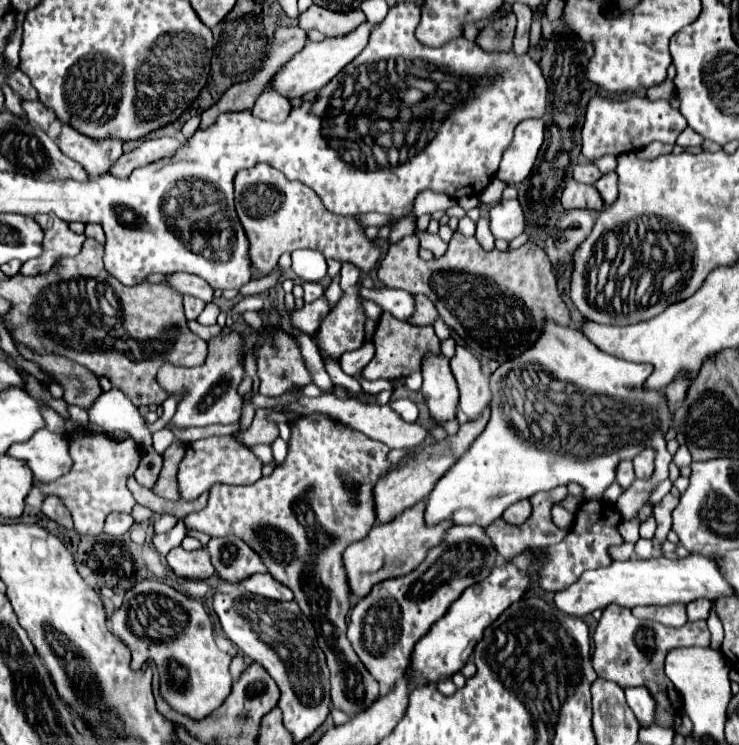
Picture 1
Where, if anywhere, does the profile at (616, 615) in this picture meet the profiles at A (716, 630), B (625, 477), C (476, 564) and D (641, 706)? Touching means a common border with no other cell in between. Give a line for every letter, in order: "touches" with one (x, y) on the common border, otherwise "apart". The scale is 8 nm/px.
A: touches (709, 632)
B: apart
C: apart
D: touches (651, 695)

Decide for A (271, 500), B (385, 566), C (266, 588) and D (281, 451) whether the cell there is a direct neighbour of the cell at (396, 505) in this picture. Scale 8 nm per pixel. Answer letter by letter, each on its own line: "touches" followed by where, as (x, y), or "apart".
A: touches (372, 493)
B: touches (399, 514)
C: apart
D: apart

